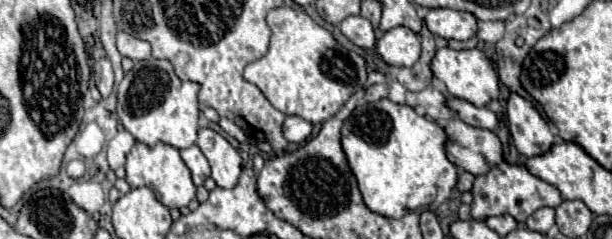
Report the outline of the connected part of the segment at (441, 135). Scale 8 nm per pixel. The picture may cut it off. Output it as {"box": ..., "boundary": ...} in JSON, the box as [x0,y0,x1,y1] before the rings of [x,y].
{"box":[341,99,457,217],"boundary":[[[381,99],[357,107],[345,121],[341,133],[343,151],[357,177],[363,201],[383,217],[403,217],[411,211],[425,211],[431,205],[437,209],[457,185],[457,167],[445,155],[445,131],[409,105]]]}

